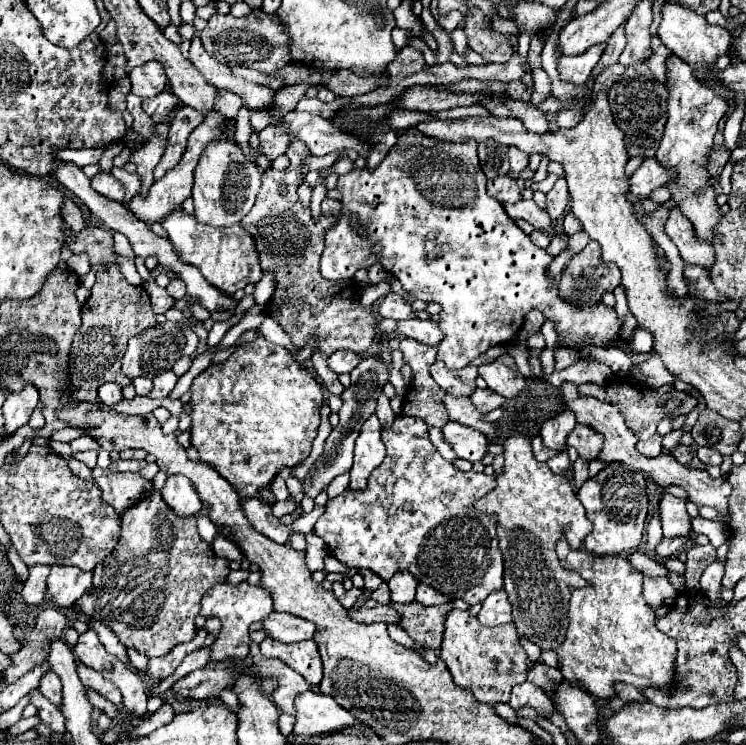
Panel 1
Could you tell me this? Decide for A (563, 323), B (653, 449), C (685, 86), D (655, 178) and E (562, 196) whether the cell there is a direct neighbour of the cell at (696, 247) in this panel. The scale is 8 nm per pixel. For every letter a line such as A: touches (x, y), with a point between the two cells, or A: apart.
A: apart
B: apart
C: touches (693, 226)
D: apart
E: apart

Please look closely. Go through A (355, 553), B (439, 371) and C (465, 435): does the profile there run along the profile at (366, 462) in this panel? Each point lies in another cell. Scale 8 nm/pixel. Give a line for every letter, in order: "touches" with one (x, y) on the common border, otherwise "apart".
A: touches (375, 467)
B: apart
C: apart

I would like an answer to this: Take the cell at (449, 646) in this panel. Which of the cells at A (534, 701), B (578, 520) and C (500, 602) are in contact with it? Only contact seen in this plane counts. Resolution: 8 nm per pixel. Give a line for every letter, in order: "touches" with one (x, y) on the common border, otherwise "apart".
A: touches (512, 688)
B: touches (515, 629)
C: touches (491, 627)

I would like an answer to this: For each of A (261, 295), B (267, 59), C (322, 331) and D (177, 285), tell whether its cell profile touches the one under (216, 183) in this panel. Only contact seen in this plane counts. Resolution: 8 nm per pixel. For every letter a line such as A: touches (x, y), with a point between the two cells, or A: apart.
A: apart
B: apart
C: touches (255, 198)
D: apart

